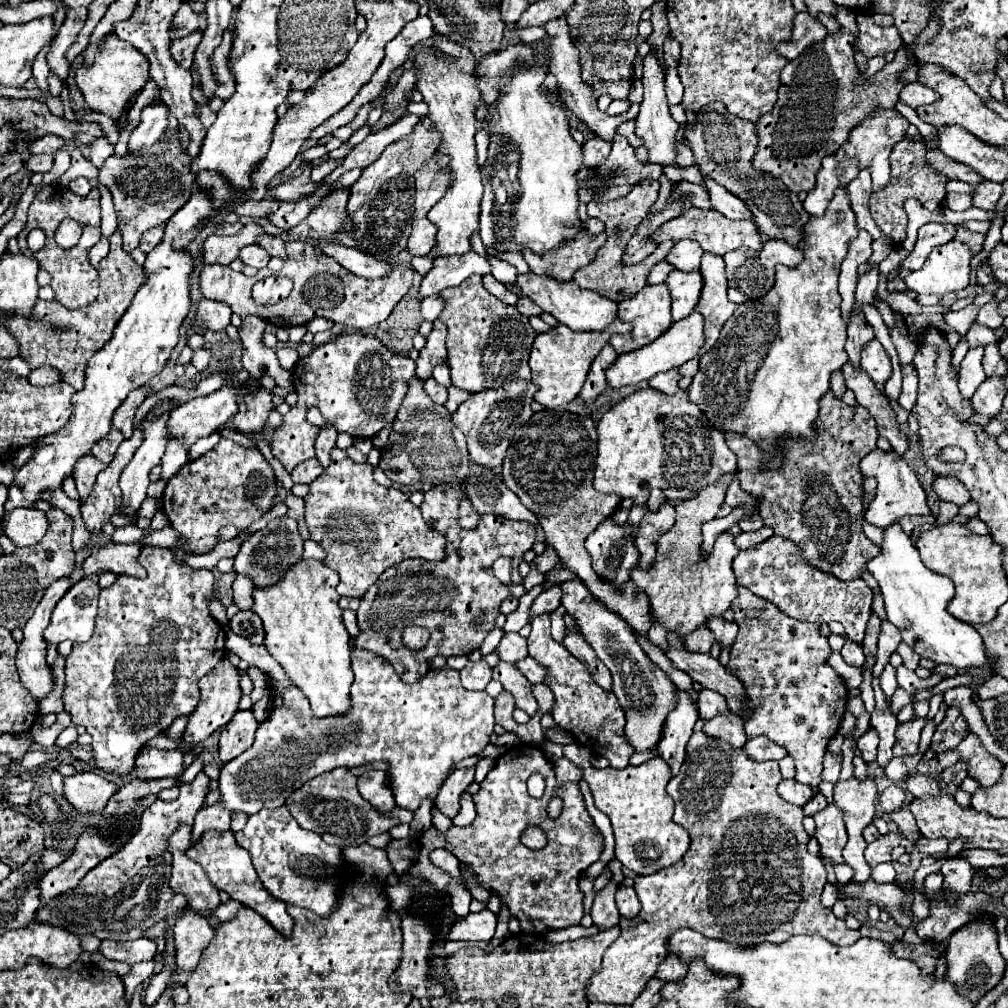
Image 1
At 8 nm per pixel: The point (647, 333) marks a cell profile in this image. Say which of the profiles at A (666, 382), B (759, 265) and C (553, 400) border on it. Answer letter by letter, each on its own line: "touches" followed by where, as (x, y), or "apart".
A: apart
B: apart
C: touches (621, 333)

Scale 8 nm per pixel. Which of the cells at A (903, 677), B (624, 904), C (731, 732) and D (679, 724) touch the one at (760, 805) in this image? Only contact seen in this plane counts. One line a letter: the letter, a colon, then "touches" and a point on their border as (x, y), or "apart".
A: apart
B: touches (639, 902)
C: touches (720, 739)
D: touches (686, 754)

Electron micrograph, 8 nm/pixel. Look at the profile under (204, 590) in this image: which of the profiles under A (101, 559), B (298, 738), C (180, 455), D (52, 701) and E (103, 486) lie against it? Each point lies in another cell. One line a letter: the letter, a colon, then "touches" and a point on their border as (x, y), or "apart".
A: touches (140, 565)
B: touches (225, 641)
C: apart
D: touches (62, 694)
E: apart

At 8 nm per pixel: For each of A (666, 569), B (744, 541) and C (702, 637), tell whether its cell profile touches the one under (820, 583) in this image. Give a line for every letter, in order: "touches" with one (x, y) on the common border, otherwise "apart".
A: touches (732, 568)
B: touches (758, 544)
C: apart

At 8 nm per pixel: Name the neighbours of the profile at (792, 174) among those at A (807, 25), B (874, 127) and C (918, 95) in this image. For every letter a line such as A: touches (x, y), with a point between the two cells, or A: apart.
A: touches (808, 47)
B: touches (858, 125)
C: touches (901, 89)

